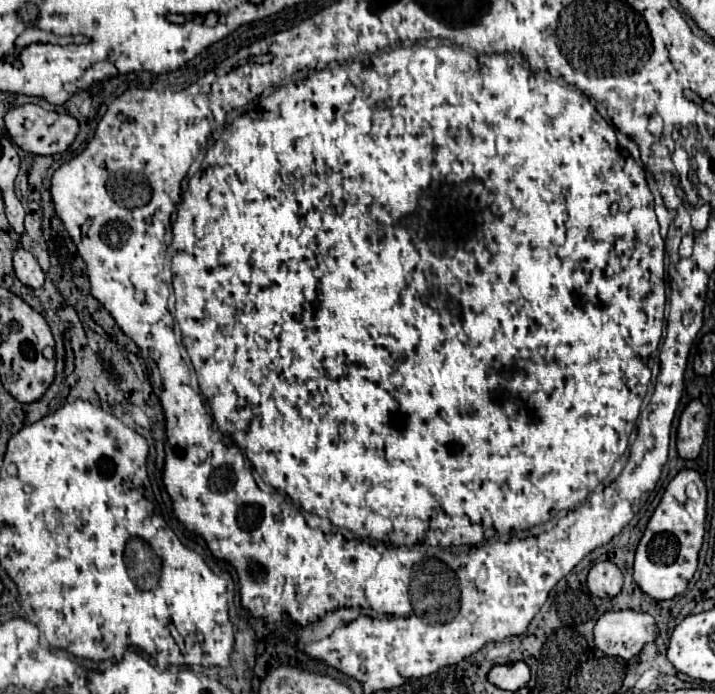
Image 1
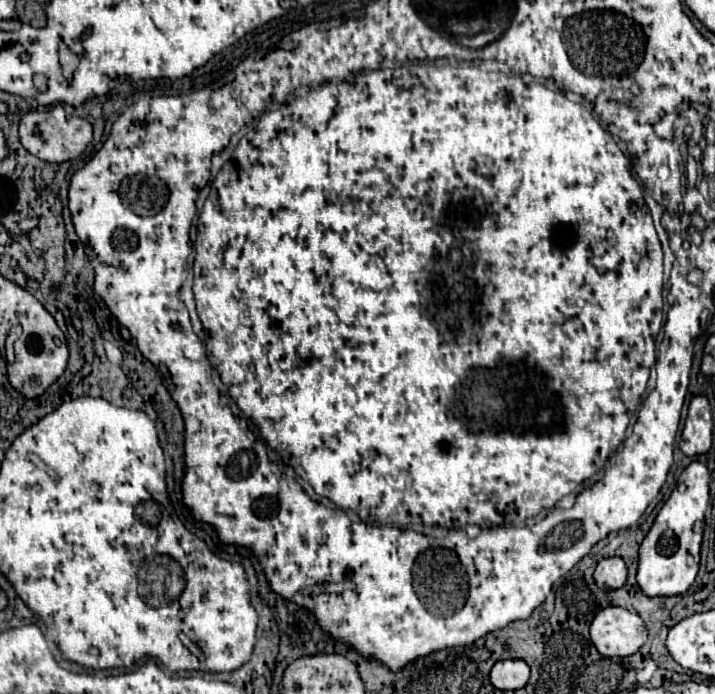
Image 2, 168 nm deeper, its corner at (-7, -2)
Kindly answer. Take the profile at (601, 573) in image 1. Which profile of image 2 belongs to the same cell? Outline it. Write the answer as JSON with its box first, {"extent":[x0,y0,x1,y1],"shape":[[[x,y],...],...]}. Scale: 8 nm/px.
{"extent":[594,556,626,590],"shape":[[[618,556],[600,560],[596,566],[596,572],[594,572],[594,580],[596,580],[596,586],[602,590],[614,590],[614,588],[624,586],[624,582],[626,582],[624,560]]]}

